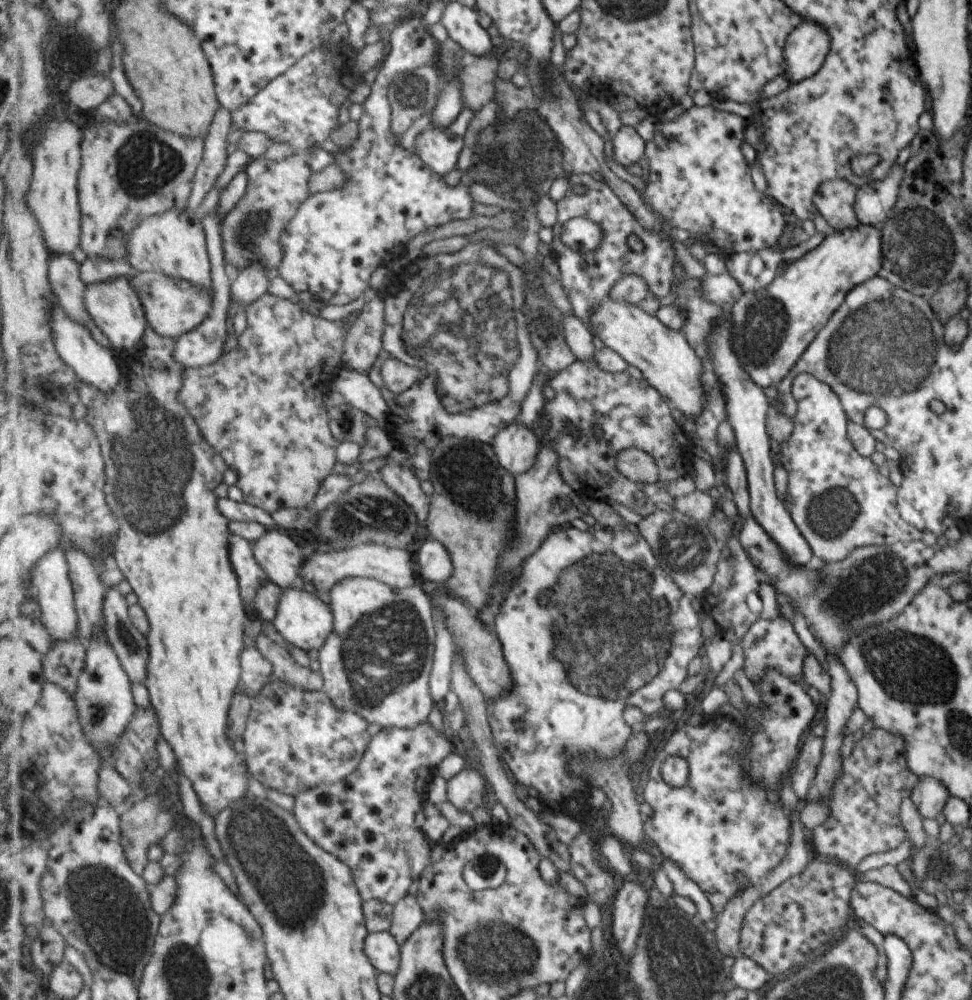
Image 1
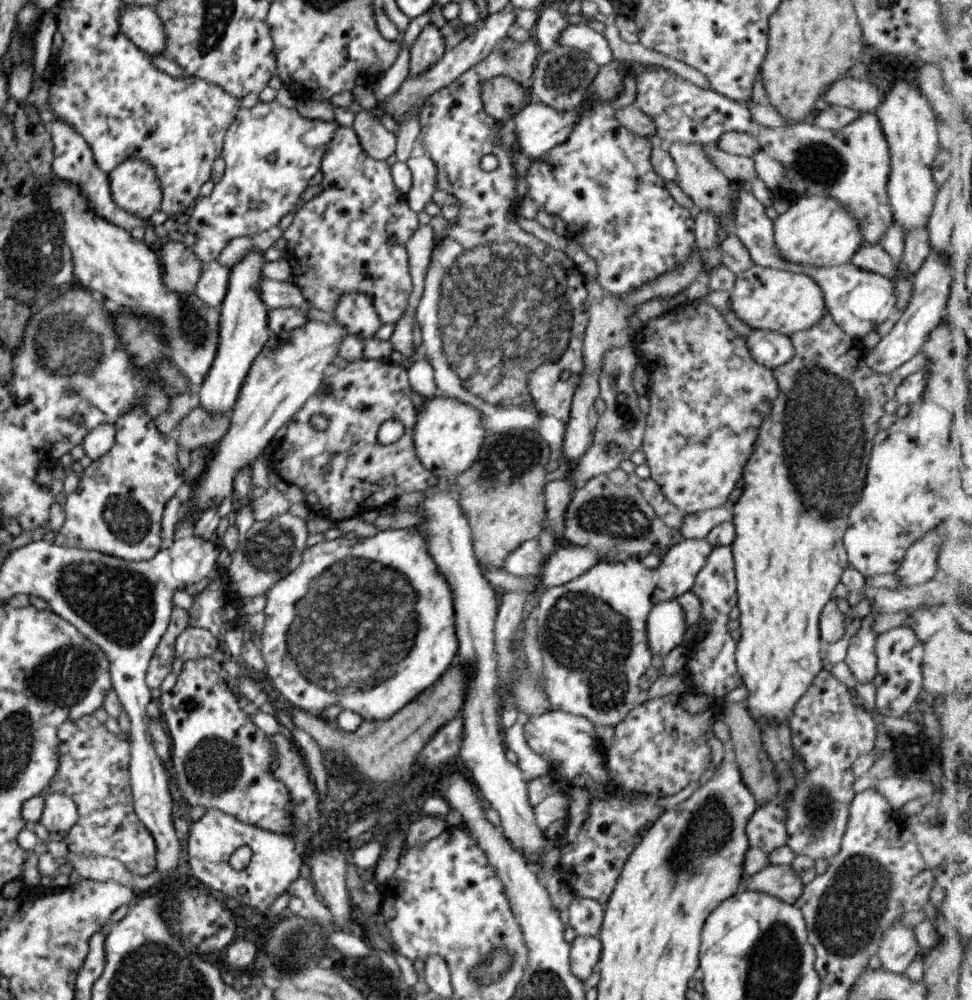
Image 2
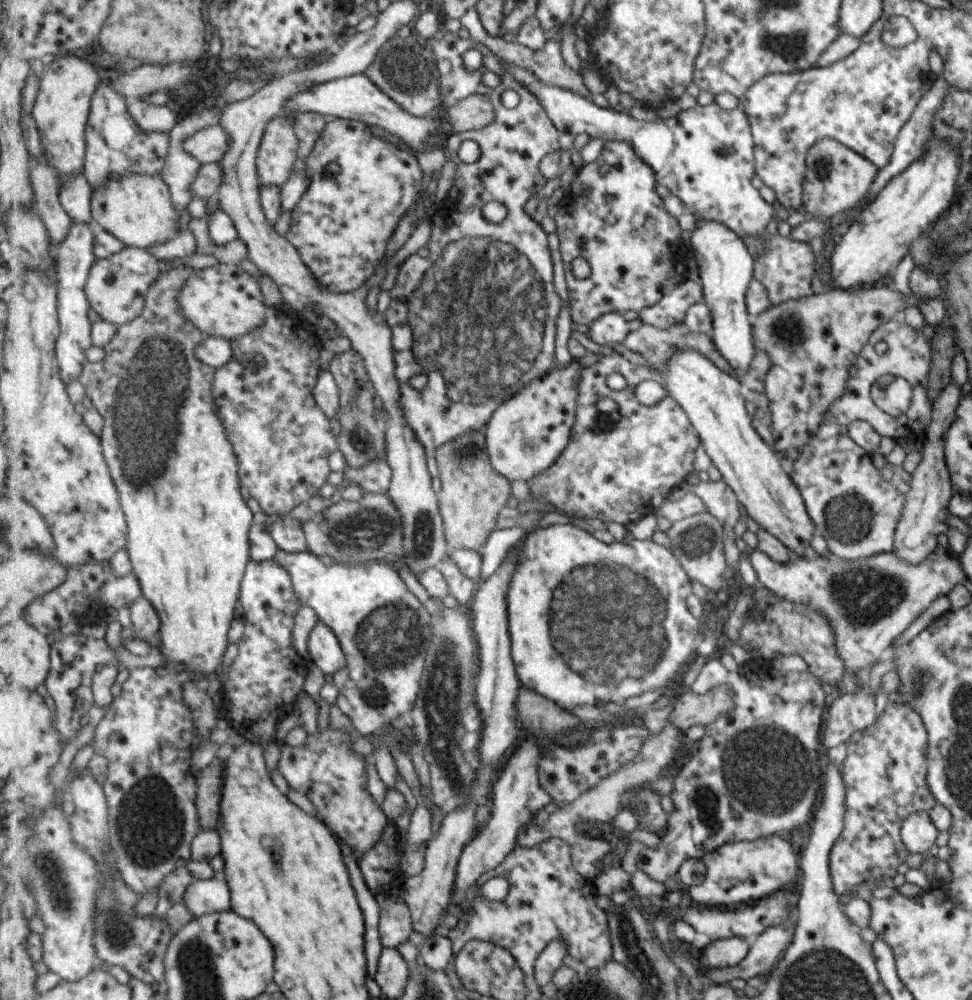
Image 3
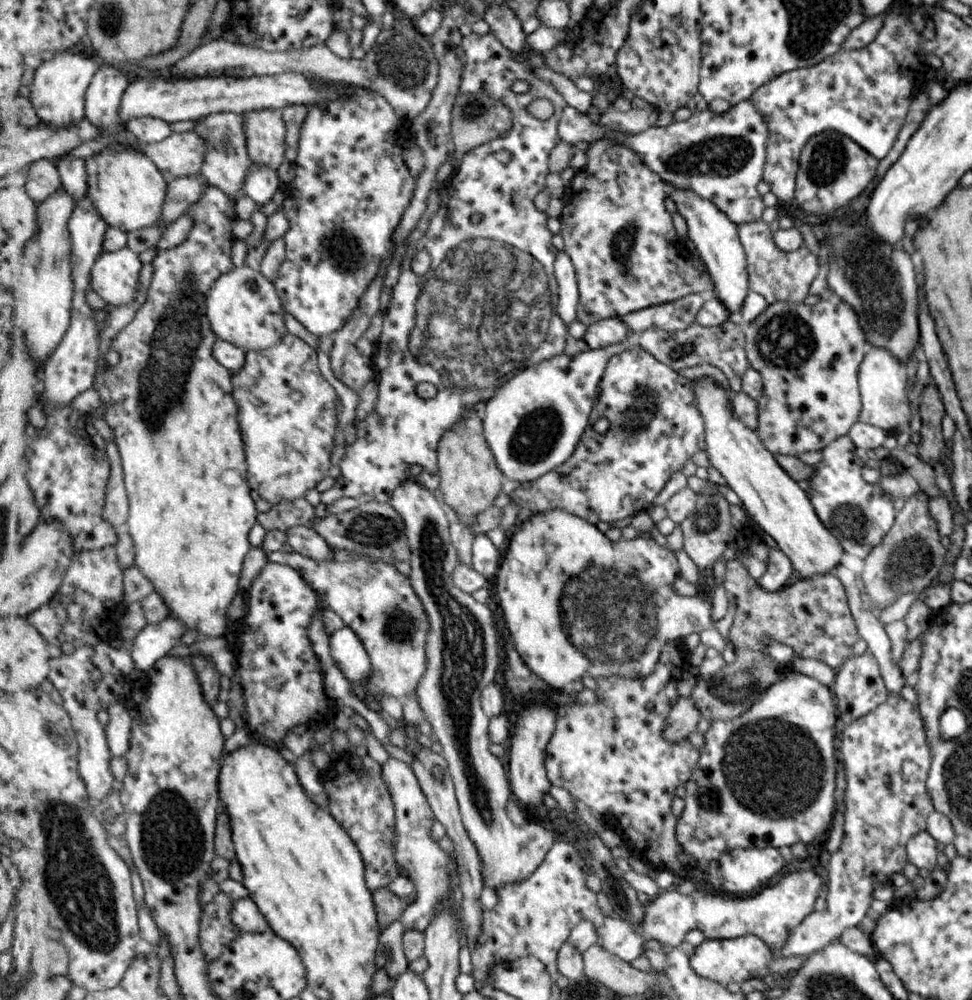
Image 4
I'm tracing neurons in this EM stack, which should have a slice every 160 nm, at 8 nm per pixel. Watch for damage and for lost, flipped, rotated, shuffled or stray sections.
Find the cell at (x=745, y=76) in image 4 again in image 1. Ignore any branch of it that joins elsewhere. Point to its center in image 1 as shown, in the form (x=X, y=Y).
(x=740, y=25)

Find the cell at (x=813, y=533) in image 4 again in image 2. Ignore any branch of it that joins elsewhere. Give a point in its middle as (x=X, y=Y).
(x=289, y=368)

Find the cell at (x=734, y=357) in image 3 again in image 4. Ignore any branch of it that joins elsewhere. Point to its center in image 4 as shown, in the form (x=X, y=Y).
(x=719, y=249)

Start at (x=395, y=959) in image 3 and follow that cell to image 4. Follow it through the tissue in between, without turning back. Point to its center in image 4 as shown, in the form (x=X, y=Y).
(x=412, y=999)

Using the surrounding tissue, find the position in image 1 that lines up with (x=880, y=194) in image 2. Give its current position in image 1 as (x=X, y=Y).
(x=91, y=187)

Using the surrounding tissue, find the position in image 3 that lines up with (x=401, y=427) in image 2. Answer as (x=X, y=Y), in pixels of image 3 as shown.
(x=570, y=426)

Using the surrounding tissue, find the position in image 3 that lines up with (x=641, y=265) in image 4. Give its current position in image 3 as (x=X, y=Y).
(x=638, y=263)

